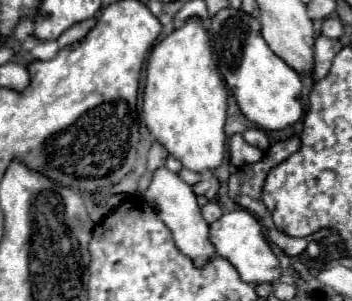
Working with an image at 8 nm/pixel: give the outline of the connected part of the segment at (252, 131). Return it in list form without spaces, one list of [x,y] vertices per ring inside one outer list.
[[[249,128],[249,130],[245,130],[243,132],[243,138],[251,146],[255,146],[255,148],[261,148],[261,150],[267,150],[269,148],[269,138],[267,138],[267,134],[261,128]]]

